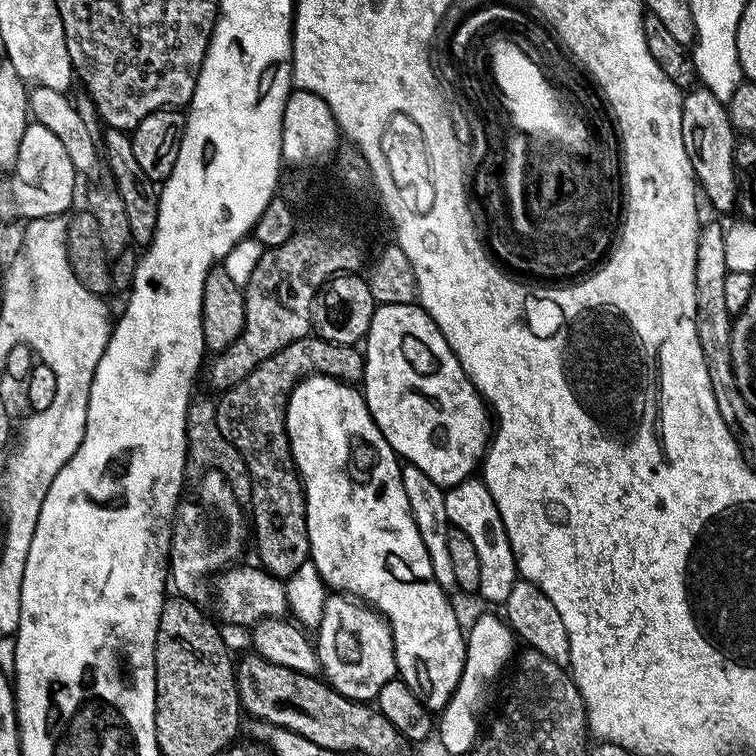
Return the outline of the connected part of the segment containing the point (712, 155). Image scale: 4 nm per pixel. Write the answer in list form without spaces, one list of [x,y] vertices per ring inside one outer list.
[[[703,86],[693,87],[683,93],[682,106],[682,146],[690,158],[690,166],[696,175],[699,191],[720,212],[728,212],[737,207],[738,185],[736,182],[737,133],[728,117],[726,104]]]

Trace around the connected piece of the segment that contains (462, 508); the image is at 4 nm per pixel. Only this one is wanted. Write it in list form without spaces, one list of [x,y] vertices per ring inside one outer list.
[[[469,478],[445,491],[446,516],[450,522],[459,522],[478,553],[479,565],[482,567],[482,582],[479,595],[481,598],[502,604],[510,596],[510,590],[518,579],[516,559],[510,546],[509,536],[498,513],[497,503],[491,497],[489,488],[476,478]]]

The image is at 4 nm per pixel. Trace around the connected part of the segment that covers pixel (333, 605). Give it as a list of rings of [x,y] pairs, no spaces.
[[[347,594],[329,595],[326,606],[322,610],[320,627],[314,632],[314,647],[316,657],[320,660],[320,672],[323,679],[348,700],[375,701],[378,690],[382,690],[386,682],[397,679],[394,642],[387,620],[375,608]]]

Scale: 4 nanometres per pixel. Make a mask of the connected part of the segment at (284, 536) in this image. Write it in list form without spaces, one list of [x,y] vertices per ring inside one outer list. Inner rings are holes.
[[[315,334],[303,336],[298,338],[298,342],[290,342],[290,346],[278,350],[278,354],[270,354],[270,358],[258,365],[245,380],[227,389],[221,395],[224,397],[216,404],[218,430],[222,430],[222,434],[226,434],[226,438],[238,450],[238,454],[242,454],[246,470],[250,474],[250,528],[254,533],[254,540],[256,536],[256,552],[260,555],[259,567],[277,578],[292,576],[294,570],[298,570],[298,566],[307,564],[310,560],[308,527],[304,521],[304,484],[300,480],[300,473],[296,471],[296,463],[292,461],[292,448],[288,444],[288,427],[284,419],[290,394],[304,377],[313,374],[334,376],[345,382],[363,381],[363,351],[350,344],[335,344]]]

